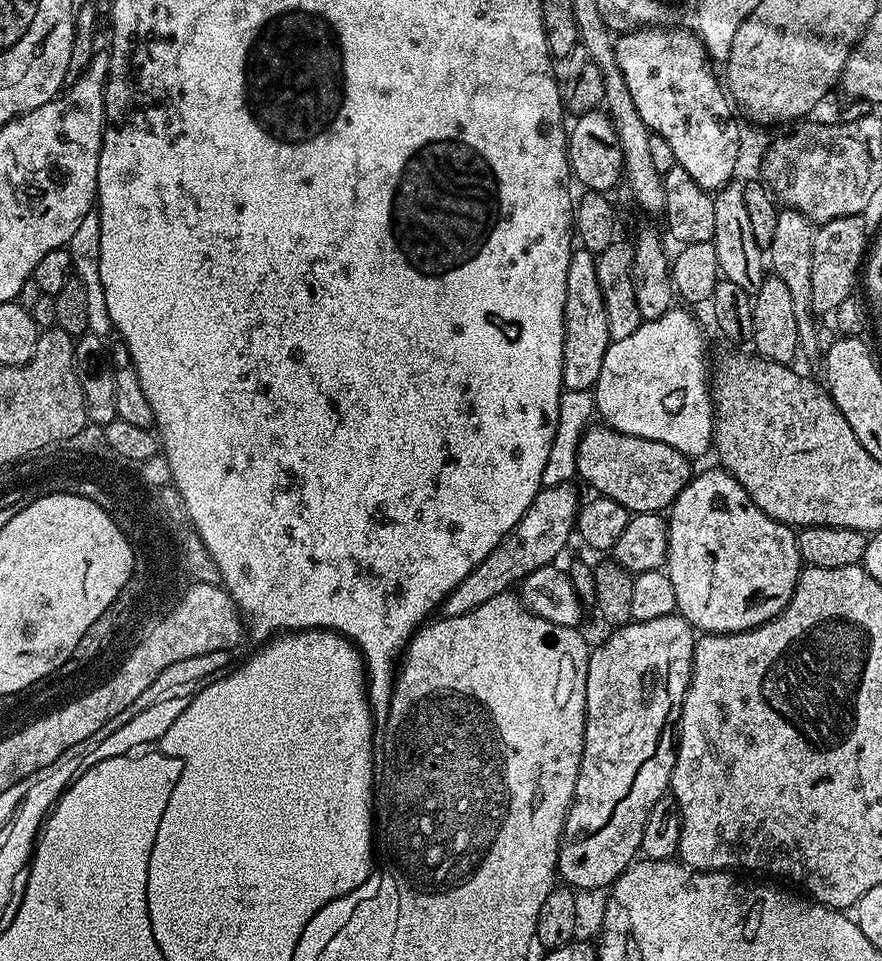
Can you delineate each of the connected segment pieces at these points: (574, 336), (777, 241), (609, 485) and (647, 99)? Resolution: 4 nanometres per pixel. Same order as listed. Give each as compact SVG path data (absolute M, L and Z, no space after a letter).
M577 247L566 270L566 306L564 307L564 349L562 350L562 382L567 390L592 390L602 374L602 358L612 343L610 326L606 322L606 302L602 302L602 290L598 286L596 256L583 247Z
M784 206L778 214L778 227L774 229L774 242L770 249L770 268L790 289L790 298L794 298L794 318L798 322L798 338L803 351L812 352L816 348L816 324L812 311L812 291L810 290L810 270L814 258L814 234L816 228L813 221L804 217L793 208Z
M603 422L597 425L585 429L578 442L576 476L593 484L599 495L618 502L629 513L663 513L671 508L680 491L692 481L693 461L674 450L674 446L622 434Z
M653 26L623 33L616 40L616 61L622 70L622 78L626 78L630 98L634 98L634 106L638 106L638 114L642 114L642 122L646 122L649 132L666 138L674 150L677 165L684 168L698 186L715 193L733 183L735 176L732 175L740 160L740 128L732 121L733 105L721 81L719 84L712 73L714 64L704 43L689 29L688 33L686 29L676 27Z

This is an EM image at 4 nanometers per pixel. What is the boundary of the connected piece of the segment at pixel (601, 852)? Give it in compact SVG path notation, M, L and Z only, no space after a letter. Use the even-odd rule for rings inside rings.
M679 614L652 618L650 620L637 620L617 627L604 644L591 649L586 670L586 710L584 711L584 749L582 762L578 770L578 782L574 790L572 804L568 808L568 817L564 823L564 838L560 842L560 862L558 876L567 887L573 890L580 888L607 889L628 869L629 864L637 859L642 842L642 830L646 830L646 818L650 818L650 810L654 810L654 802L662 798L668 791L672 782L672 771L676 761L676 744L674 743L674 718L679 717L680 707L684 701L684 691L692 677L692 659L696 649L697 633L691 624Z

